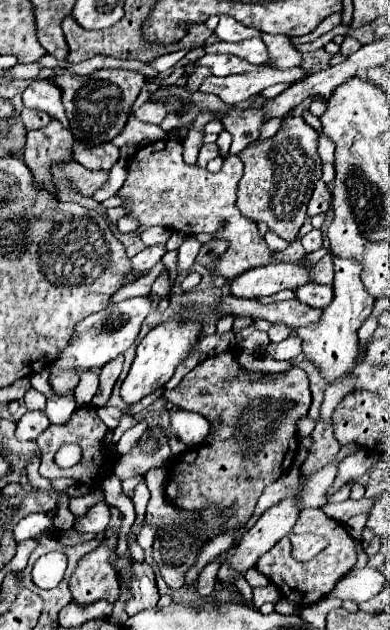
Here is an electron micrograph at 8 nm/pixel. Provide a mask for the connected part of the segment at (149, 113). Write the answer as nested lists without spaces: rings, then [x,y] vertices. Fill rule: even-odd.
[[[147,101],[147,103],[143,103],[139,109],[135,109],[135,111],[133,111],[133,115],[135,115],[139,121],[145,121],[145,123],[155,123],[155,125],[159,125],[159,123],[165,119],[167,111],[165,111],[165,107],[157,105],[157,103],[151,103],[151,101]]]

